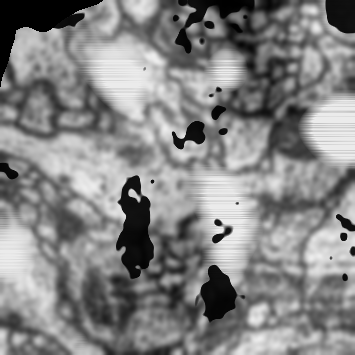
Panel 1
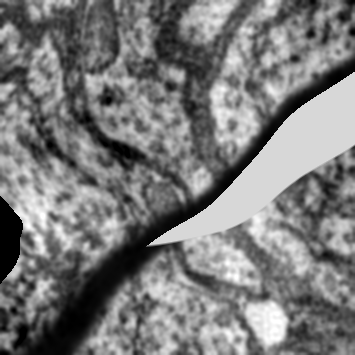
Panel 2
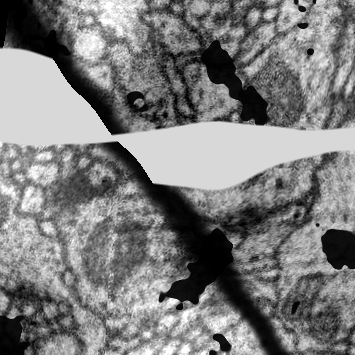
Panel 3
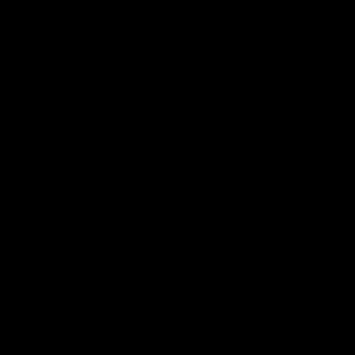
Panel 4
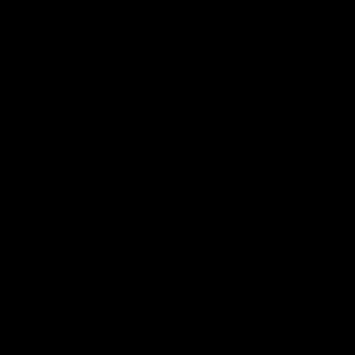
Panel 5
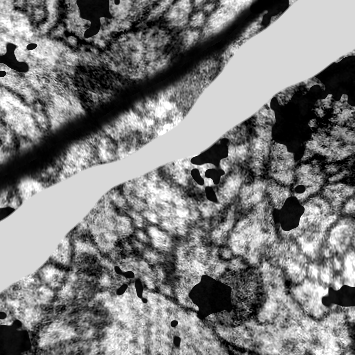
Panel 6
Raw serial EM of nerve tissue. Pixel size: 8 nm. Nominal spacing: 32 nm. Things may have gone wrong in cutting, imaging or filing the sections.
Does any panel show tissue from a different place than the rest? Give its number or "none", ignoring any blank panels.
2

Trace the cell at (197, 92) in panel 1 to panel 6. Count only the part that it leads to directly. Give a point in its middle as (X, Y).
(311, 178)

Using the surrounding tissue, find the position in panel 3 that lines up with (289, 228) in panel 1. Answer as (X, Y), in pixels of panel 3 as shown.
(259, 240)

